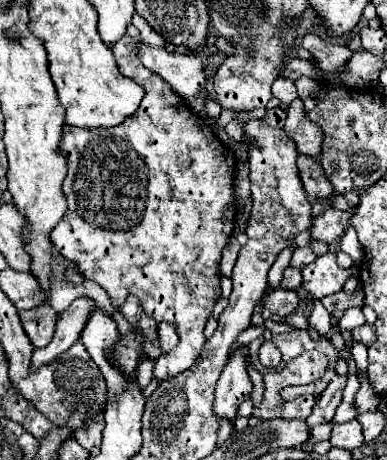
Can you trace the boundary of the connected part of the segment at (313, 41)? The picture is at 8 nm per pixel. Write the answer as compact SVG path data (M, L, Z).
M306 32L302 36L300 42L302 48L306 48L320 64L322 70L326 72L336 72L342 70L342 66L346 64L346 60L352 56L352 50L348 46L340 46L340 44L332 44L324 38L320 38L314 32Z

